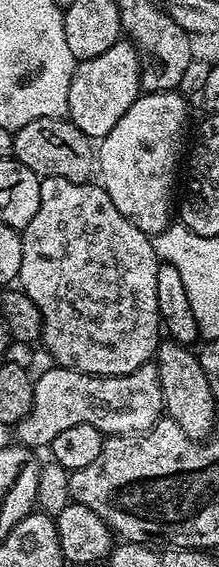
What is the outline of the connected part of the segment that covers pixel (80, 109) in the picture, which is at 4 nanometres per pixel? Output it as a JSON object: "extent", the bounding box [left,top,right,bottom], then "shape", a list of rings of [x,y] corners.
{"extent":[68,40,142,140],"shape":[[[122,40],[111,44],[107,52],[86,62],[77,62],[71,76],[69,88],[68,121],[73,122],[91,140],[100,140],[119,124],[123,112],[142,93],[141,58],[135,52],[132,42]]]}

